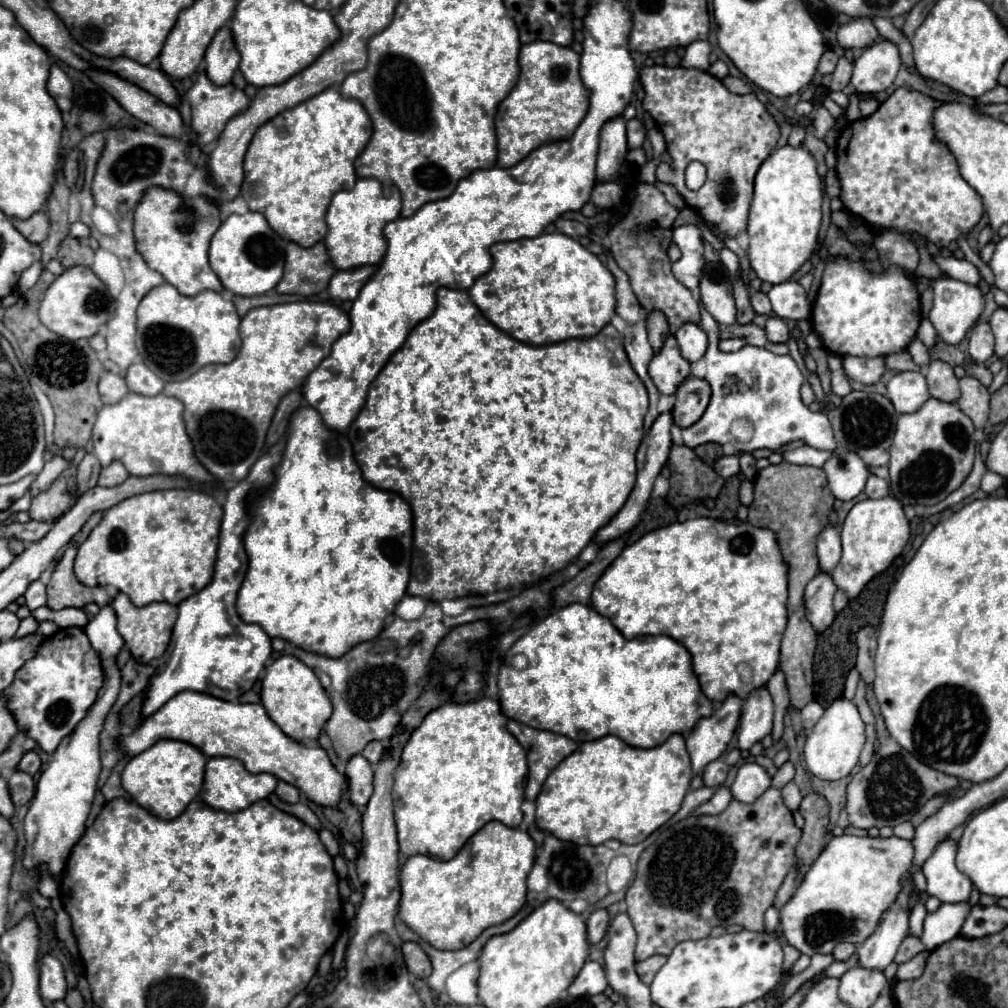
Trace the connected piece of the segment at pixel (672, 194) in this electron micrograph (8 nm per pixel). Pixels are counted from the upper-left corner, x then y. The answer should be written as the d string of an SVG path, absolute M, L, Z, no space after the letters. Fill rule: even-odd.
M656 183L656 187L664 193L664 197L666 197L666 201L670 203L670 205L674 205L678 211L680 209L684 209L686 207L686 203L684 203L684 199L676 193L676 189L672 189L672 185L664 185L664 183Z

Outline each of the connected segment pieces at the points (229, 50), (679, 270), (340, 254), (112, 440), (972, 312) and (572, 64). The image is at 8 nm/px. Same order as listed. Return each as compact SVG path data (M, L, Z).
M222 27L216 33L216 37L206 49L204 61L208 79L214 85L228 85L232 81L232 75L240 63L240 53L236 53L236 47L232 45L228 27Z
M682 225L674 229L672 241L680 247L682 259L672 265L674 277L688 289L698 289L700 269L704 265L702 233L696 225Z
M362 177L348 191L338 191L326 213L328 235L324 239L326 249L336 269L354 269L362 265L376 265L386 253L384 225L400 215L400 191L392 187L390 195L382 193L382 183L374 177Z
M138 393L124 395L114 405L104 405L92 429L92 447L94 455L102 465L110 465L120 459L130 475L148 477L148 475L180 475L192 481L216 481L210 473L204 473L202 465L196 465L192 457L192 443L184 433L182 421L184 405L174 397L158 393L154 397L144 397Z
M942 277L936 279L932 283L932 291L934 291L934 307L928 315L928 319L932 321L932 325L938 331L938 337L950 345L956 345L964 339L966 331L976 323L976 319L980 317L982 309L984 309L984 295L976 285L968 285L962 281L956 281L952 277Z
M550 41L526 43L520 49L518 65L518 83L498 105L494 119L498 139L498 167L512 167L532 149L570 137L588 111L588 89L578 75L580 55L570 47L560 47Z

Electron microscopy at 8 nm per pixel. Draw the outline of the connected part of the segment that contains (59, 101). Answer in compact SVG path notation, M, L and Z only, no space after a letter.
M54 65L50 69L48 93L54 97L54 101L62 113L66 113L72 107L72 83L70 83L68 75L58 65Z

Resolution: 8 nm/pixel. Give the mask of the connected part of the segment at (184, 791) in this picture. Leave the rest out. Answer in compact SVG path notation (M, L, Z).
M160 739L150 749L132 757L122 771L122 787L132 799L160 819L176 819L186 805L200 793L206 755L190 743Z

